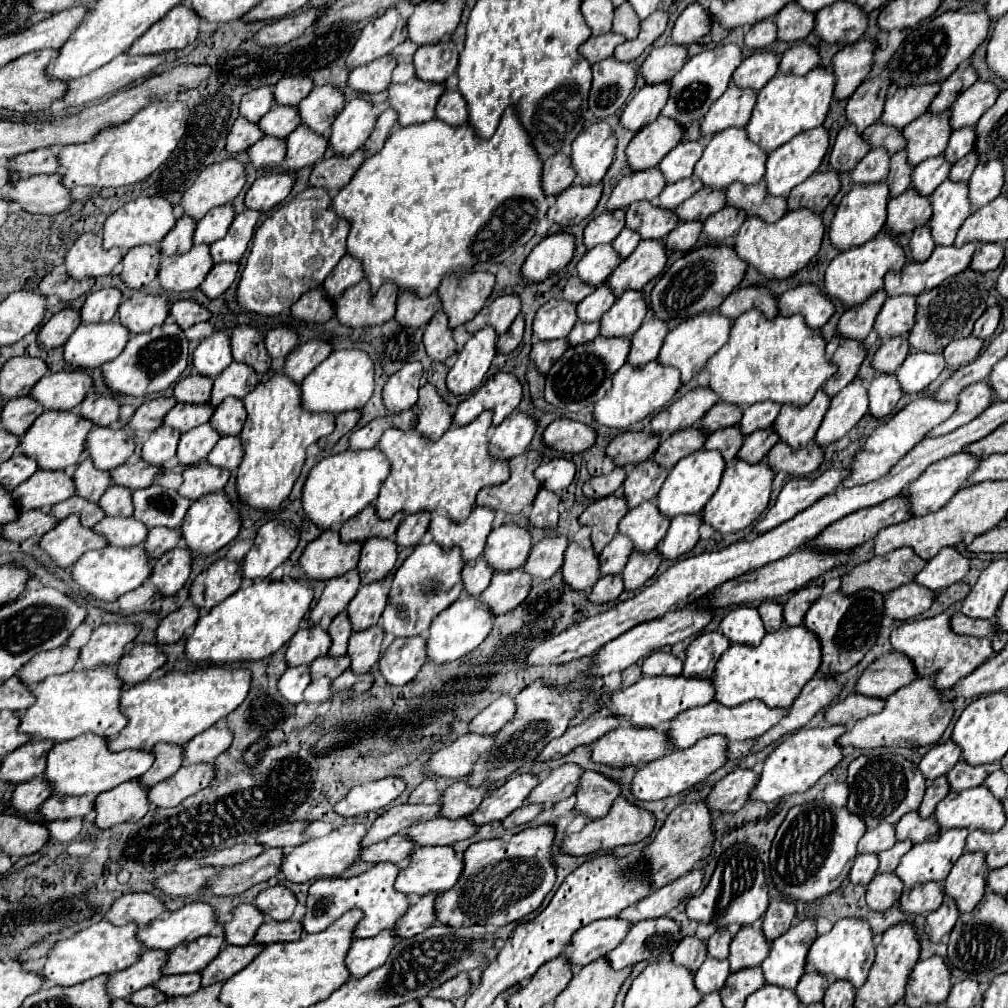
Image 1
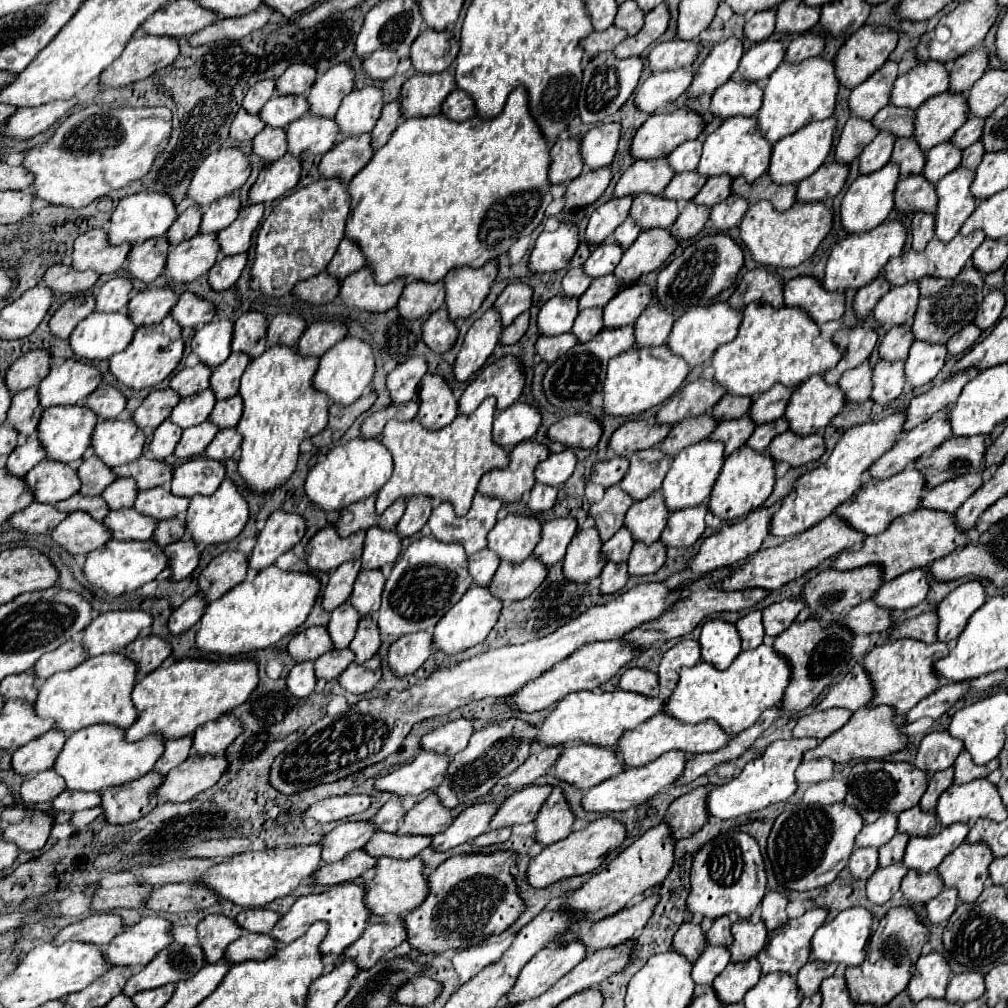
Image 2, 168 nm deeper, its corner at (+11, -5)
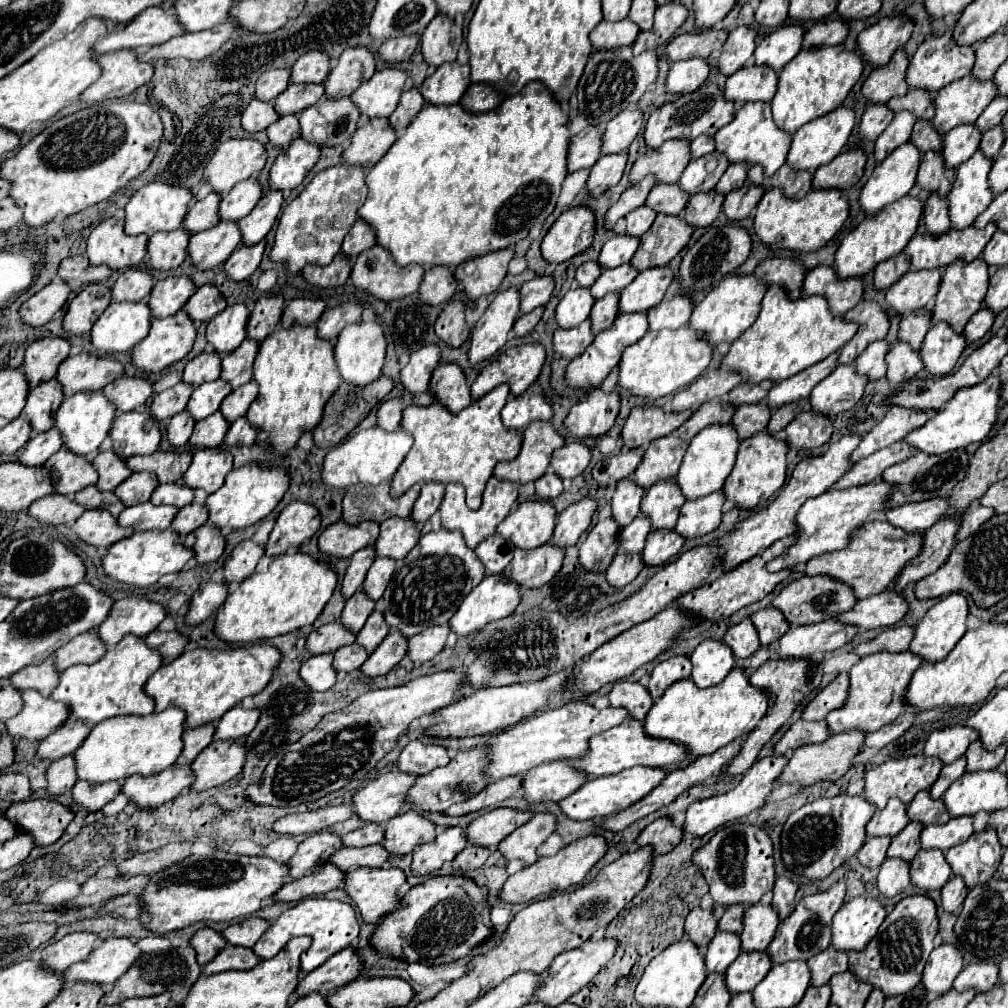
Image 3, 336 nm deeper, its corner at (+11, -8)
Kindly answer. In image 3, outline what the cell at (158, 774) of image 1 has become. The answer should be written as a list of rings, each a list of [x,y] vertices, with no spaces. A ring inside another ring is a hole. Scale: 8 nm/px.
[[[204,724],[200,728],[186,730],[182,736],[182,740],[184,740],[182,754],[178,756],[174,766],[190,766],[194,762],[194,758],[212,742],[212,734],[214,734],[214,724]]]

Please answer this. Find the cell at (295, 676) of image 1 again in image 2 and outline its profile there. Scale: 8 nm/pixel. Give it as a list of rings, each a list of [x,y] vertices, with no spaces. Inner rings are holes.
[[[302,661],[292,667],[288,673],[288,689],[294,693],[294,697],[308,697],[316,687],[316,675],[314,675],[314,661]]]

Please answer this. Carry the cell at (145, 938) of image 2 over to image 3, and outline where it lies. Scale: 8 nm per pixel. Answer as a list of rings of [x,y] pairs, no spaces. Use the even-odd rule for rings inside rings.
[[[128,936],[106,938],[86,960],[72,964],[64,972],[64,978],[66,982],[98,982],[104,986],[104,990],[110,990],[118,976],[122,976],[122,972],[126,972],[126,968],[130,968],[140,954],[142,950]]]

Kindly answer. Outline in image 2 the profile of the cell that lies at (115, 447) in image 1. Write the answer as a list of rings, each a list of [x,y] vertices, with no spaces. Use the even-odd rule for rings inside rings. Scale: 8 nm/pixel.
[[[108,419],[96,425],[92,447],[108,467],[116,467],[138,459],[142,455],[144,441],[146,435],[134,419]]]

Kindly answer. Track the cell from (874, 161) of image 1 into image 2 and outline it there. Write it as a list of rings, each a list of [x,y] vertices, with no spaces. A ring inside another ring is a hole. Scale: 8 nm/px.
[[[890,131],[878,133],[876,139],[860,155],[860,173],[866,175],[884,167],[892,157],[894,141],[896,141],[896,135],[892,135]]]

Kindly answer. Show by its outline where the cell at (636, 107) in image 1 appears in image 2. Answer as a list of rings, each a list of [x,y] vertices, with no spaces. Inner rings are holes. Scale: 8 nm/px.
[[[688,69],[678,71],[662,71],[650,75],[638,89],[634,101],[636,107],[646,113],[664,111],[670,103],[674,103],[692,83],[694,73]]]

